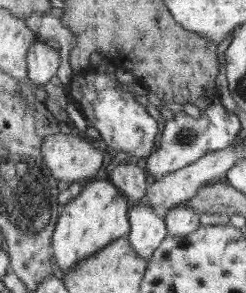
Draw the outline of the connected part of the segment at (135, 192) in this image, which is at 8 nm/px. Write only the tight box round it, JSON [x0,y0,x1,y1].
[109,162,150,203]

